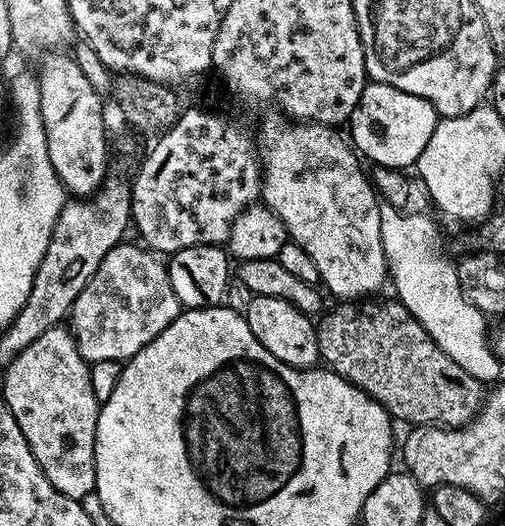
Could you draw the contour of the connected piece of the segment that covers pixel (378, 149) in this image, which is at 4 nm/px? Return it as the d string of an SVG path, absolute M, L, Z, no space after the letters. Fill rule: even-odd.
M369 81L363 87L362 95L348 119L347 129L351 131L349 139L352 146L364 160L369 159L370 164L376 166L403 171L409 169L407 168L409 166L412 168L414 163L418 162L438 120L438 111L427 99L405 93L403 90L399 90L395 86L385 85L383 82Z

